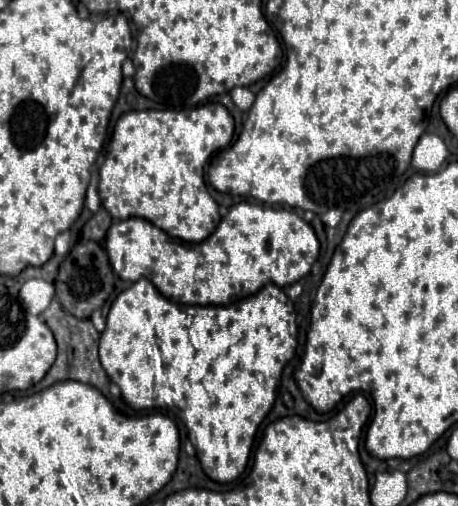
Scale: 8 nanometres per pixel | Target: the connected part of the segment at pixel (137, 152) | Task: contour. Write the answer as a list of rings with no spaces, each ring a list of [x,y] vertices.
[[[209,102],[191,110],[143,110],[123,114],[113,130],[105,162],[99,172],[99,198],[103,208],[117,220],[143,218],[175,240],[199,244],[209,238],[221,216],[205,186],[205,166],[233,140],[233,118],[219,102]]]

